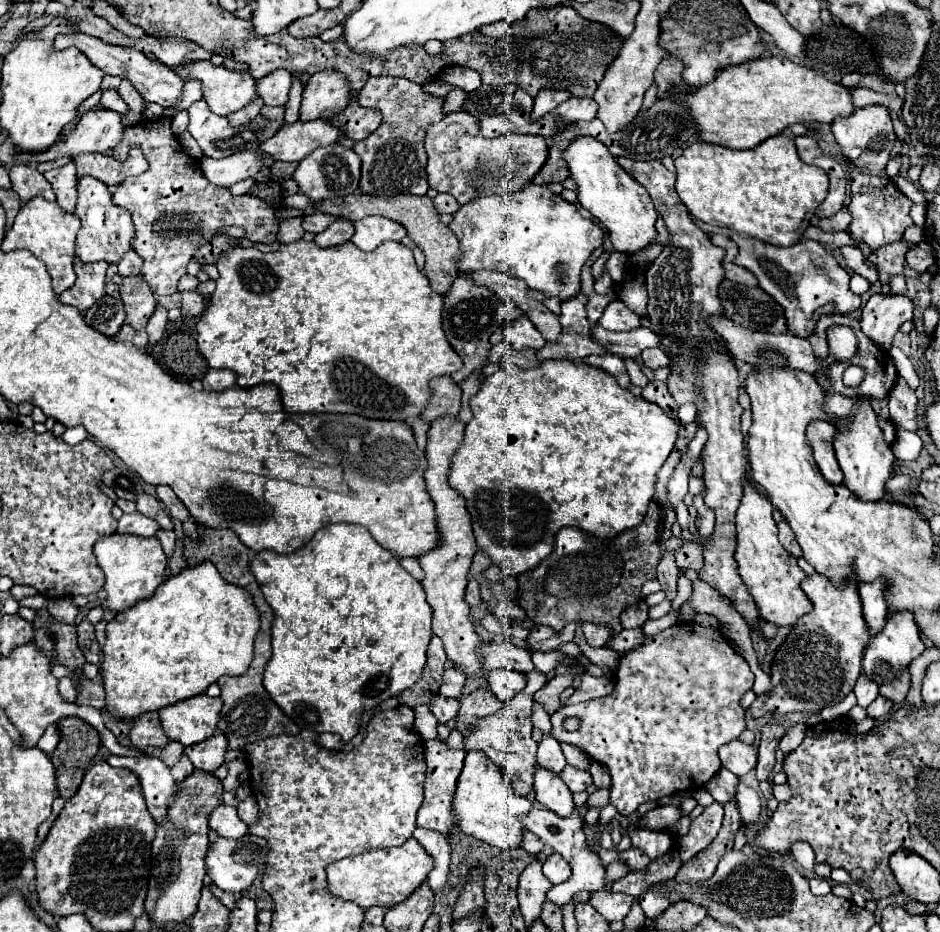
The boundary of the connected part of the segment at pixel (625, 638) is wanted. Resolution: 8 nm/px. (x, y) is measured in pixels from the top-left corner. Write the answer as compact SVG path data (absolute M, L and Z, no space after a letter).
M636 628L636 630L622 630L620 634L616 634L616 638L610 638L606 648L614 650L614 652L618 652L622 656L628 650L634 650L636 646L640 646L642 642L644 642L644 634L642 634L640 628Z

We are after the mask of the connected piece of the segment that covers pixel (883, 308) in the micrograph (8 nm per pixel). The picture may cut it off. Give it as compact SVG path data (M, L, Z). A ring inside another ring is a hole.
M872 294L870 300L866 302L866 306L862 308L860 330L872 342L876 342L876 346L880 346L882 350L888 350L892 346L892 340L894 340L896 330L906 320L912 320L912 312L914 312L914 302L910 298L906 298L906 296L900 296L900 294Z

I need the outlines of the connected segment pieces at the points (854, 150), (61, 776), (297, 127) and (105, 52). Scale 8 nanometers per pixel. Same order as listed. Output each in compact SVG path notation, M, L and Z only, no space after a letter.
M876 104L860 108L848 118L836 118L832 122L832 134L834 134L842 154L850 160L850 164L854 164L856 168L860 168L866 174L880 174L886 168L886 164L890 160L892 144L896 140L896 134L892 128L892 118L890 118L888 110L884 106L876 106Z
M68 716L56 722L60 742L52 752L52 764L56 768L58 794L68 800L76 794L90 760L98 754L100 734L88 722Z
M312 120L312 122L294 122L284 124L270 140L258 146L260 152L270 154L274 160L284 162L300 162L304 156L312 154L318 146L328 146L338 142L344 132L334 128L328 120Z
M78 32L78 34L68 34L68 36L58 36L58 38L54 40L54 46L56 46L58 50L68 48L68 46L76 46L76 48L82 50L82 52L90 58L90 62L92 62L94 66L98 66L104 74L120 76L120 78L130 80L130 84L136 88L136 92L142 96L144 102L156 102L156 104L160 104L160 106L164 106L164 108L170 108L170 106L176 104L176 100L178 100L178 96L180 96L180 92L182 92L184 82L180 80L180 76L178 76L172 68L164 66L164 64L158 62L158 60L146 58L146 56L144 56L142 52L138 52L136 48L110 46L110 44L104 44L102 40L92 38L92 36L88 36L88 34L82 34L82 32Z

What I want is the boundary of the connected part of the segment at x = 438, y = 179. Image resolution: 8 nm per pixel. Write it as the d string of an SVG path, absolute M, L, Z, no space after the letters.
M464 110L446 114L440 122L432 124L426 132L424 140L426 152L428 152L428 182L438 192L452 194L460 204L468 204L474 198L488 196L500 190L500 194L514 194L516 190L522 190L526 182L530 184L532 178L538 174L538 170L544 166L548 158L548 142L542 136L526 136L526 134L506 134L498 138L484 138L480 134L478 118L472 114L466 114Z

